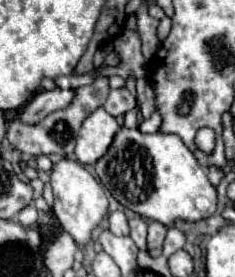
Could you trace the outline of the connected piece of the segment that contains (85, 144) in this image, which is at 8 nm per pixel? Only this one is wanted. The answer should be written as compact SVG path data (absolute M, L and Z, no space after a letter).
M104 108L92 112L80 130L80 138L76 144L76 158L80 164L96 164L110 148L120 124L114 116L110 116Z

